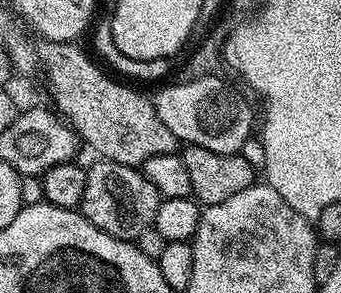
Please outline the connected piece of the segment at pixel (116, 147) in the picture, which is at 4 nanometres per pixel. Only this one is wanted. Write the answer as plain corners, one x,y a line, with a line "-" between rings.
39,40
36,45
38,64
41,72
46,72
46,85
54,100
53,108
65,118
79,138
85,144
87,141
98,152
99,158
135,167
152,159
152,155
178,153
179,139
168,131
168,127
164,127
164,119
160,119
153,100
137,93
133,84
113,81
105,73
107,70
80,46
69,41
44,40

